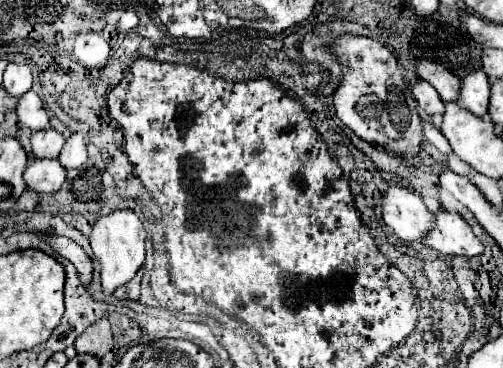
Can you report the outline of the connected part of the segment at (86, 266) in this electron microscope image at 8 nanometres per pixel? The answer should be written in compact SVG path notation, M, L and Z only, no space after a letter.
M46 235L44 239L46 239L46 243L50 243L50 247L52 247L58 255L66 257L66 259L76 267L78 279L80 279L84 285L88 285L90 279L92 279L92 261L90 261L90 257L84 253L84 249L82 249L78 243L66 239L66 237Z

